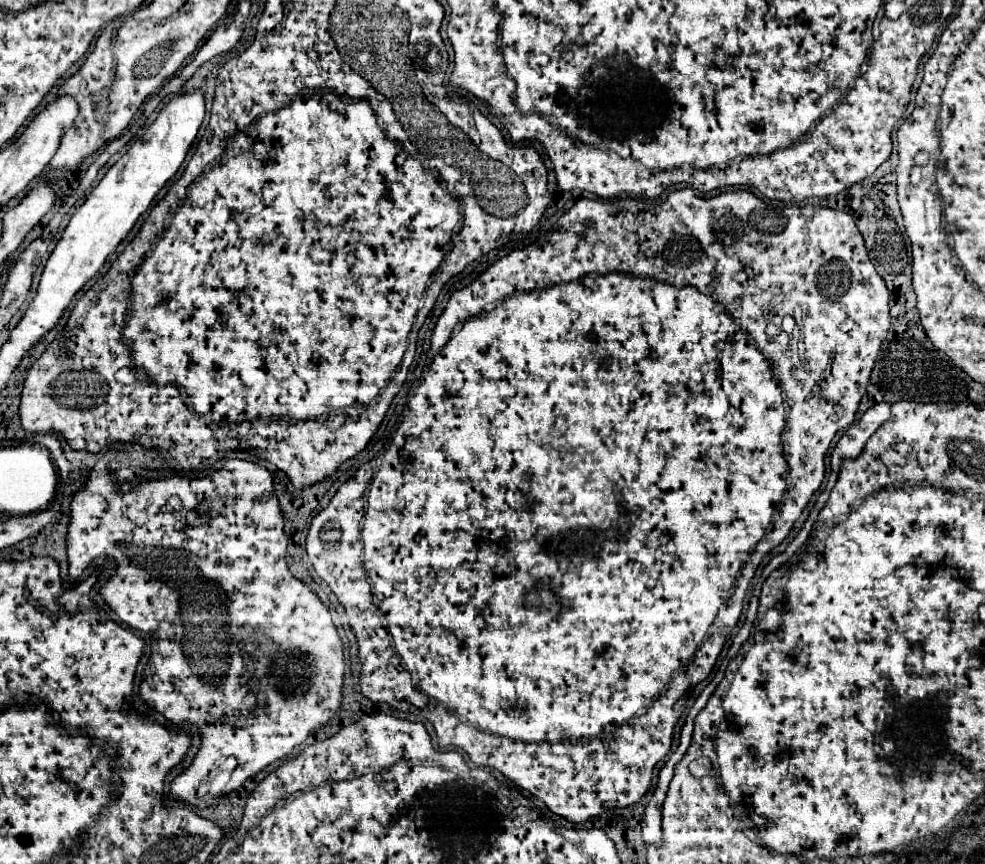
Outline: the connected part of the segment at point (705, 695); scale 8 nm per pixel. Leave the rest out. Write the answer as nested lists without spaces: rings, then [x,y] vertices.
[[[719,675],[713,677],[713,681],[701,691],[701,695],[697,697],[693,709],[689,711],[687,715],[687,721],[681,729],[681,739],[679,739],[679,747],[677,751],[669,757],[669,761],[661,767],[659,771],[659,781],[657,781],[657,789],[653,793],[653,797],[649,799],[649,803],[645,805],[645,815],[643,815],[643,839],[645,843],[659,843],[661,839],[661,805],[665,801],[665,795],[667,795],[667,787],[669,787],[669,781],[673,777],[673,767],[683,759],[689,743],[691,743],[691,733],[693,733],[693,719],[695,715],[705,707],[707,699],[711,697],[711,693],[715,691],[715,685],[719,683]]]

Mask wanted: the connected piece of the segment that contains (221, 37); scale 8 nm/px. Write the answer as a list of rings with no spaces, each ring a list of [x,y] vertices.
[[[231,27],[231,29],[215,29],[209,35],[209,39],[205,41],[205,45],[199,49],[197,55],[209,57],[209,59],[211,57],[217,57],[217,55],[233,49],[235,43],[239,41],[239,37],[241,37],[241,29],[237,29],[237,27]]]

